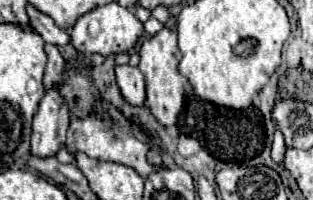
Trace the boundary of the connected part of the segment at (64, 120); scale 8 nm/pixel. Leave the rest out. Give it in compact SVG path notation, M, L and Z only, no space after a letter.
M52 88L42 98L32 124L32 156L50 158L56 156L58 150L66 142L66 132L70 126L70 116L64 100Z

